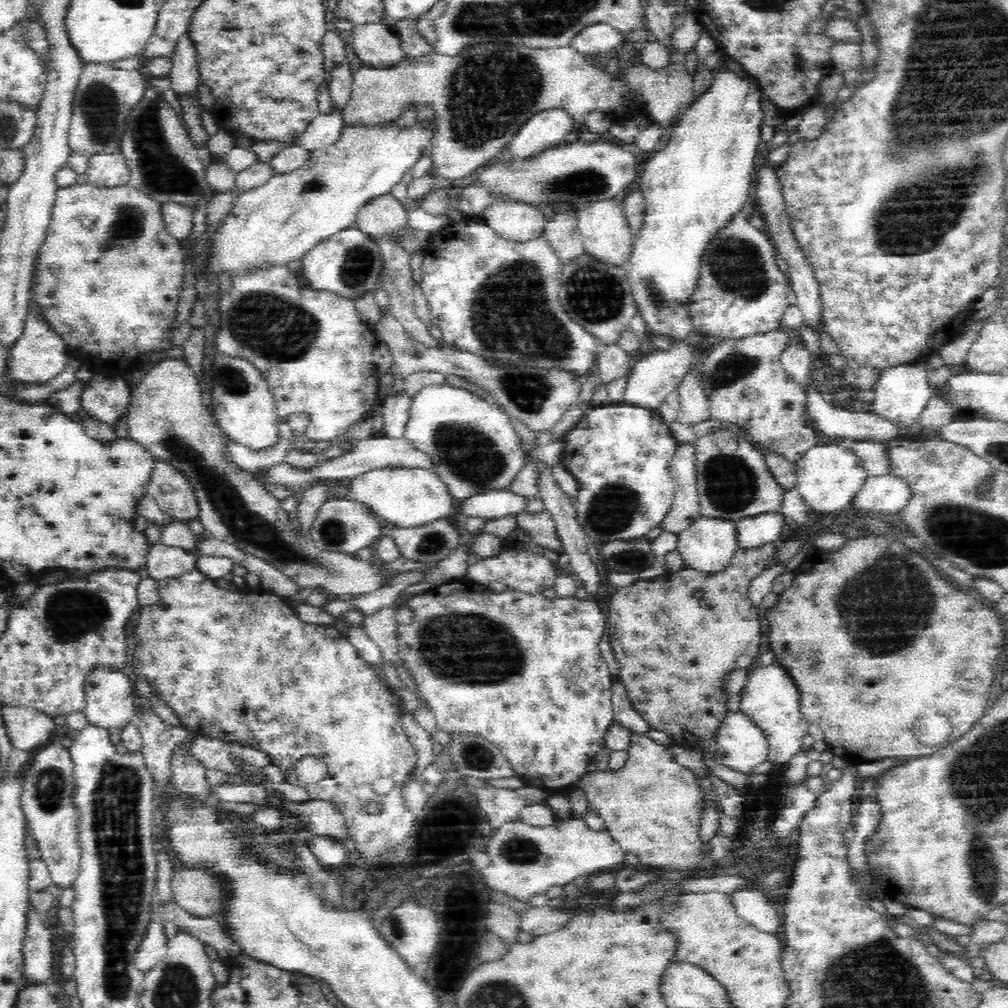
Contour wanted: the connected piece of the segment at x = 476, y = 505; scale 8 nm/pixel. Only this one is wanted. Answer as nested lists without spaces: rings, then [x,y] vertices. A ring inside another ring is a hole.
[[[510,488],[492,490],[466,498],[458,511],[466,516],[488,519],[516,516],[525,512],[529,500],[524,495],[514,493]]]

